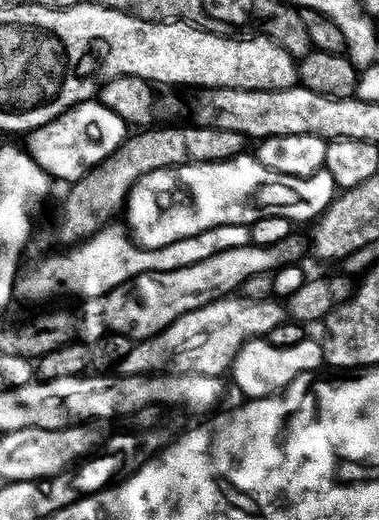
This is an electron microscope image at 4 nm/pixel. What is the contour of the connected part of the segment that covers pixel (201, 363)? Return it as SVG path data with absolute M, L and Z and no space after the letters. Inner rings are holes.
M236 299L216 300L205 308L178 318L178 322L159 336L139 341L135 345L137 348L130 349L119 361L119 375L155 376L168 373L223 377L231 373L232 364L244 344L265 339L272 330L277 330L289 319L289 311L279 299L252 300L248 304Z

